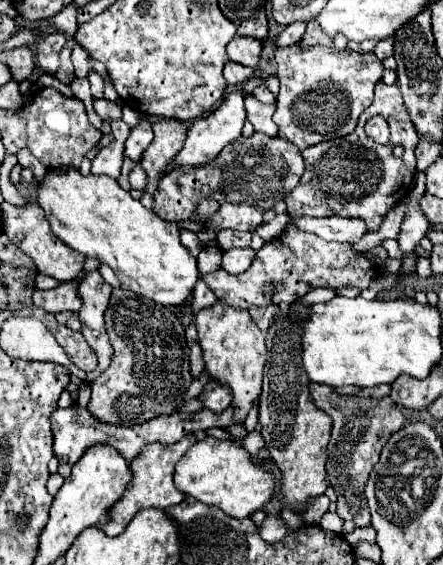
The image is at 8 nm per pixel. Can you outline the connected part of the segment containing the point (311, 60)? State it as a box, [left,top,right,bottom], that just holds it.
[274,44,384,150]

